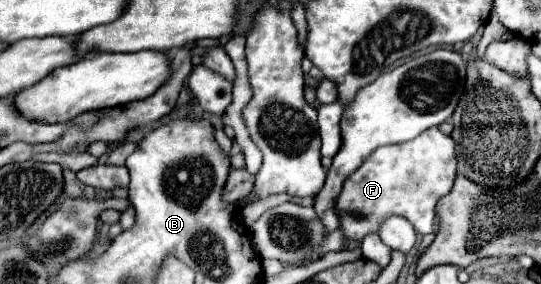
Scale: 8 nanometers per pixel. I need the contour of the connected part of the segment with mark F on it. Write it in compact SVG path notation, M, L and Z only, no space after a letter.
M438 128L424 130L420 136L416 136L410 142L404 142L404 144L382 146L382 148L374 150L374 154L354 174L350 174L344 180L342 190L340 190L338 198L336 198L336 206L334 206L334 210L336 210L338 218L340 218L340 230L344 232L344 236L348 240L362 242L366 234L378 232L386 218L402 216L414 226L416 232L430 234L430 232L434 232L434 208L436 208L436 202L452 190L454 178L456 178L454 140L450 136L446 136L446 134L442 134Z

